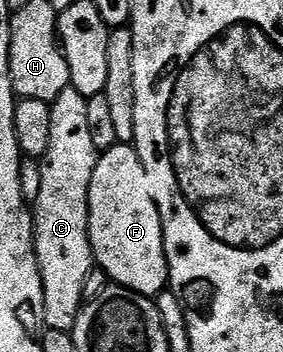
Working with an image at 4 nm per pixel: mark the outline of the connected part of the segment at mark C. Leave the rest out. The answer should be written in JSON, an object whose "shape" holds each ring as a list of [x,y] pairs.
{"shape":[[[66,87],[51,104],[51,136],[49,149],[43,154],[39,167],[39,192],[33,199],[35,221],[35,256],[39,258],[39,272],[43,278],[43,318],[42,322],[53,331],[74,332],[79,308],[83,306],[82,290],[93,266],[91,238],[87,232],[89,217],[89,185],[93,181],[93,169],[101,152],[93,145],[89,133],[89,109],[87,98],[77,89]]]}

